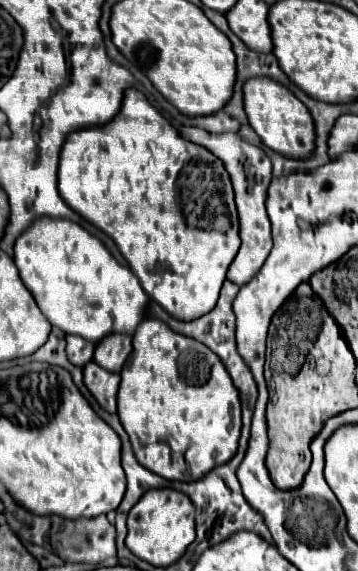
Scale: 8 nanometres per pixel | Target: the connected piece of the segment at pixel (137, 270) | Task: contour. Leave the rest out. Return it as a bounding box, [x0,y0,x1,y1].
[58,88,240,322]

